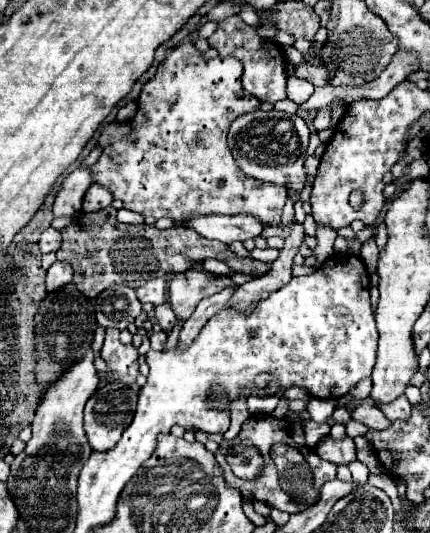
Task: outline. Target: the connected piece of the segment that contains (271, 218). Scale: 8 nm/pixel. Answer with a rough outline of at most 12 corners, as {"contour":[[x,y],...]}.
{"contour":[[184,40],[94,180],[126,210],[250,214],[280,226],[284,186],[234,162],[260,108],[234,56]]}

